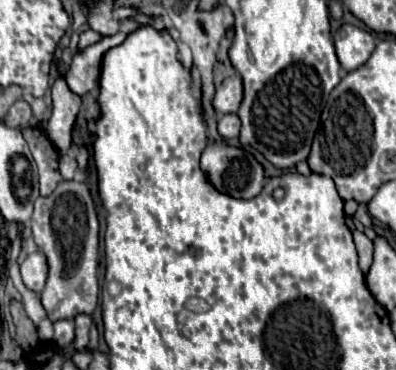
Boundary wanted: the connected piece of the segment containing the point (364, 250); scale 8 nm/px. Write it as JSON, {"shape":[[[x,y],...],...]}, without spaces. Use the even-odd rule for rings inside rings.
{"shape":[[[353,231],[353,241],[355,241],[357,253],[359,253],[359,265],[361,265],[361,271],[367,275],[367,271],[369,271],[369,267],[371,267],[373,243],[371,243],[371,239],[367,239],[361,231]]]}

